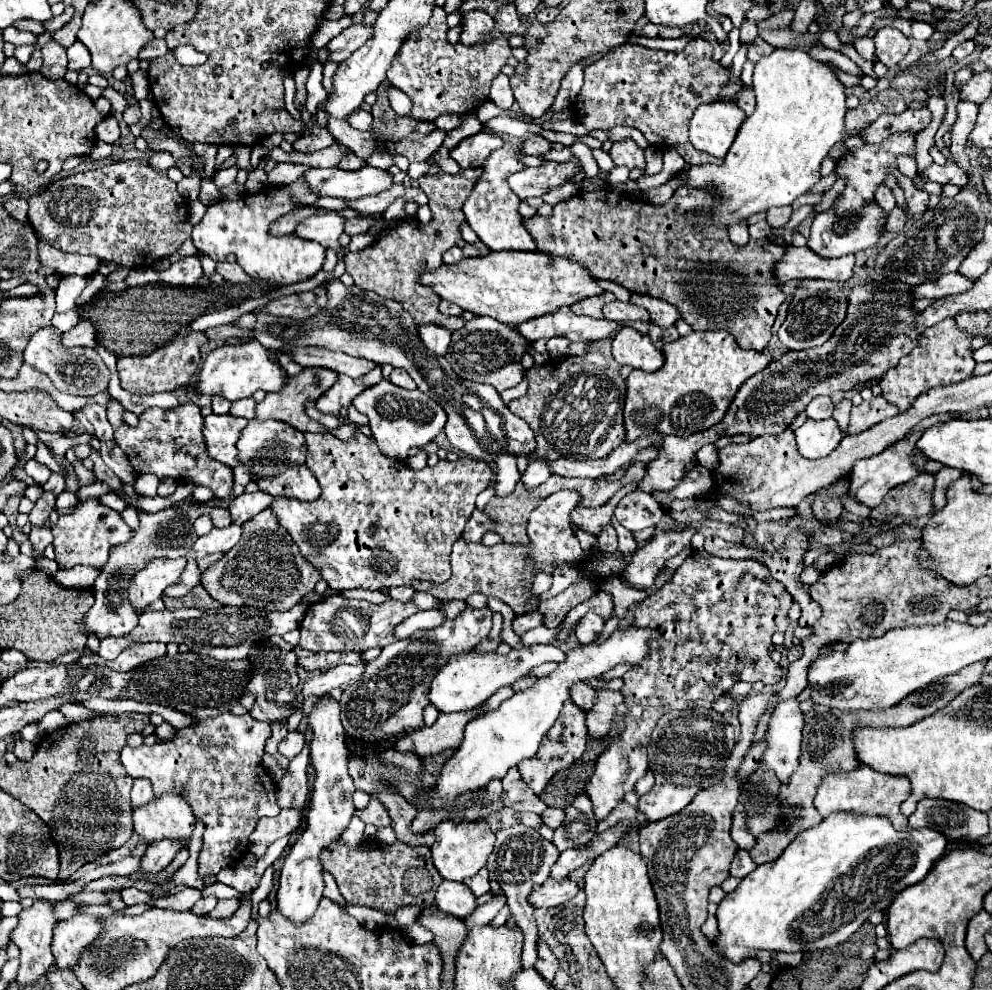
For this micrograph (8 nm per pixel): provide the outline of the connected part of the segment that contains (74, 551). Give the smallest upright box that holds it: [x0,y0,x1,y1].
[52,498,134,568]

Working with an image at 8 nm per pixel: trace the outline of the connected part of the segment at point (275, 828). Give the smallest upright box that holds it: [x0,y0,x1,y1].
[248,808,304,858]

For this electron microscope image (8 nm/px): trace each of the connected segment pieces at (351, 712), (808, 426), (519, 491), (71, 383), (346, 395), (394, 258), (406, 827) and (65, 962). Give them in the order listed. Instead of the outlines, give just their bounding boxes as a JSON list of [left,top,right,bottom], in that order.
[[342,608,492,740],[794,418,842,458],[484,482,542,546],[24,324,110,396],[316,368,382,416],[346,168,482,332],[374,790,434,846],[52,916,102,968]]

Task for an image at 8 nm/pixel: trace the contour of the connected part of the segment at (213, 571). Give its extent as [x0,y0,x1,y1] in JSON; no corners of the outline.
[202,508,320,612]

